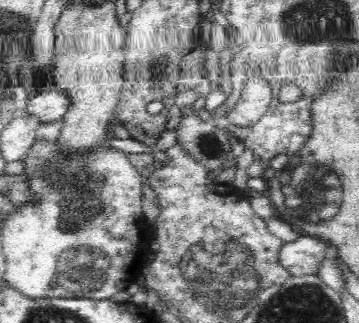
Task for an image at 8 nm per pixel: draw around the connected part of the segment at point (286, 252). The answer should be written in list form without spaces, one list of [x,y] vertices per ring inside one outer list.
[[[301,235],[295,241],[283,243],[278,251],[278,262],[292,277],[316,276],[319,273],[321,263],[327,256],[327,247],[328,243],[321,239]]]

